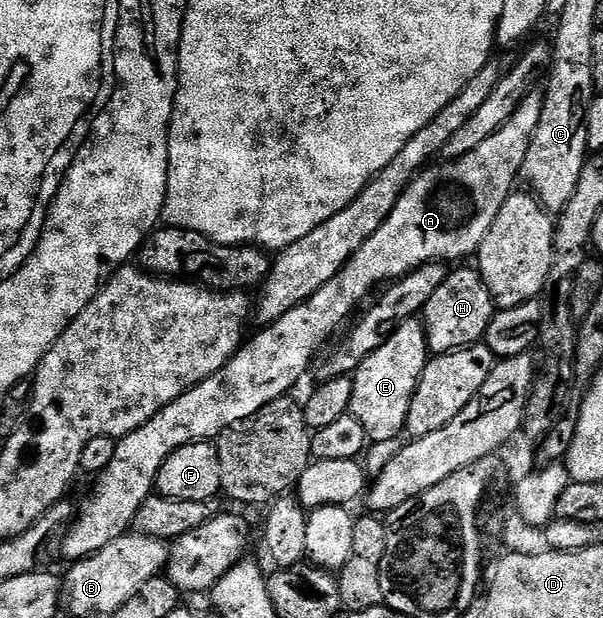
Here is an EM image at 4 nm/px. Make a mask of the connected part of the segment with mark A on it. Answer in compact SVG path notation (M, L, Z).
M532 88L527 91L527 94L523 98L522 104L515 109L513 116L509 121L501 127L497 132L493 132L493 136L489 136L489 140L485 140L481 144L477 144L477 148L473 148L468 154L460 154L458 158L454 160L443 160L440 166L435 166L436 164L428 165L426 168L420 170L419 174L413 181L407 186L407 191L399 197L396 202L396 206L393 208L391 215L385 219L380 227L377 228L375 234L369 236L363 244L361 244L358 251L352 255L346 264L344 264L343 269L339 274L333 276L328 283L325 283L319 291L314 292L313 296L309 296L307 300L301 303L299 306L294 307L291 311L285 312L284 315L280 316L279 319L272 321L267 324L263 331L260 332L256 338L248 337L244 341L243 345L240 346L239 351L230 358L228 362L213 376L209 376L201 384L197 384L192 388L192 390L187 390L184 394L177 400L173 400L173 404L169 404L161 412L157 412L157 416L153 416L153 420L149 420L141 428L137 428L131 434L126 434L124 438L118 439L115 443L115 451L113 452L113 464L109 464L109 468L105 468L102 474L98 475L94 479L95 487L91 490L91 495L83 502L83 507L80 505L78 507L77 513L73 521L66 527L65 533L62 535L63 538L63 554L70 560L78 560L81 558L90 558L91 555L97 553L101 548L108 546L113 540L117 540L123 534L128 533L135 525L135 517L137 516L137 510L141 508L141 504L145 504L145 500L150 498L153 491L155 490L155 481L157 476L161 472L161 464L165 464L165 460L173 453L177 448L181 448L185 444L190 442L202 442L204 440L215 440L218 439L219 435L227 430L233 424L237 424L241 420L246 418L252 418L258 410L265 408L273 400L284 397L288 393L287 390L290 386L295 386L303 378L303 373L311 366L311 361L315 358L315 353L330 340L335 334L335 329L366 300L371 294L371 289L374 286L382 287L384 283L388 280L398 280L406 277L407 274L418 269L420 266L427 264L428 262L435 263L446 263L455 264L453 262L457 261L458 258L467 258L478 251L479 245L485 240L485 236L489 236L489 232L493 228L493 220L497 220L497 212L501 212L501 204L505 204L507 197L516 189L515 178L520 177L521 171L523 169L523 161L525 160L525 152L529 152L529 144L533 140L533 132L537 128L537 120L541 120L541 108L543 107L543 95L544 91L538 88Z

